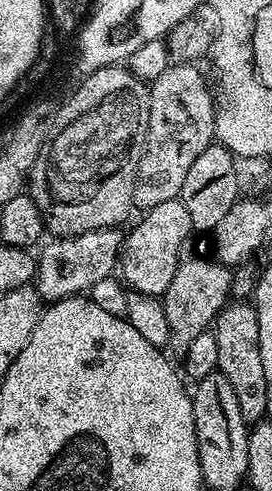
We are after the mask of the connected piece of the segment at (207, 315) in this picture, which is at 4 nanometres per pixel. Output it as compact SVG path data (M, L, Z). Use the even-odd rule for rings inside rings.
M186 255L177 264L175 278L171 278L171 286L167 286L163 303L170 326L169 344L179 350L186 350L191 342L210 331L217 315L226 304L230 303L229 291L233 288L233 276L230 265L222 264L216 258L208 260L205 256Z

